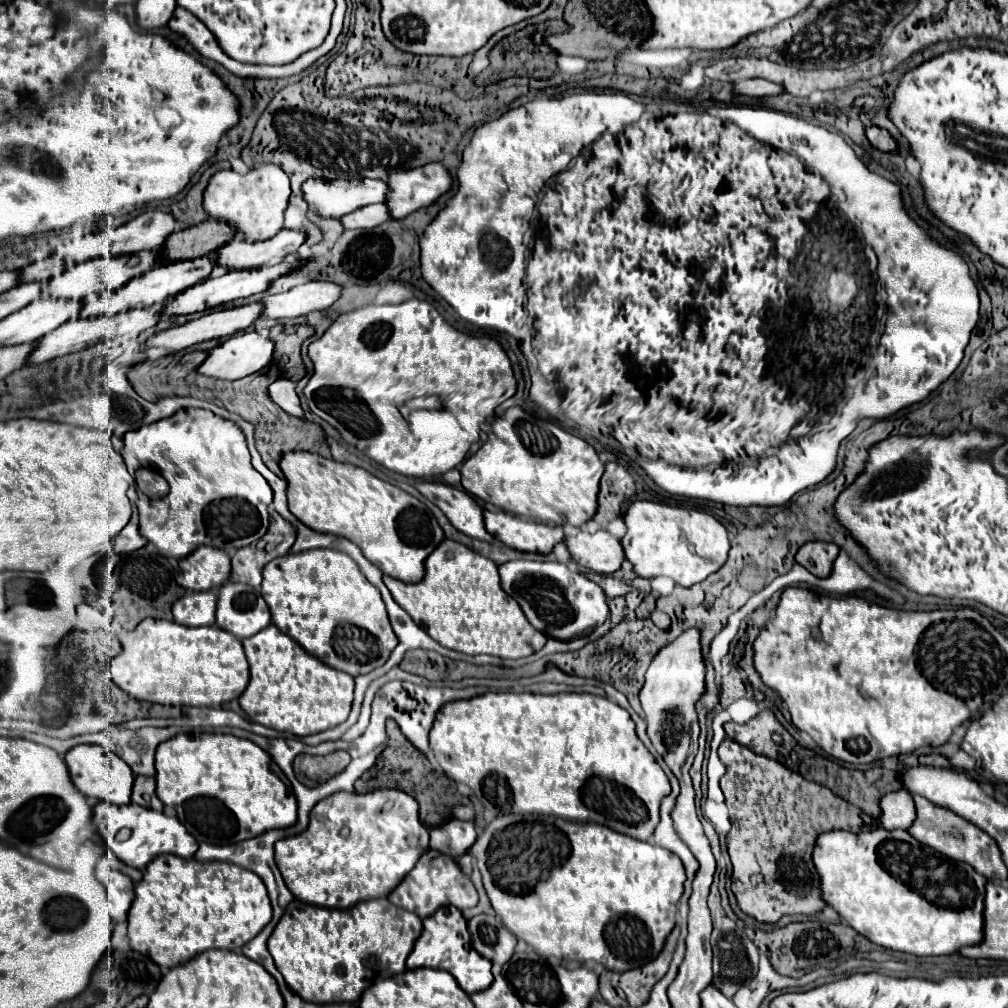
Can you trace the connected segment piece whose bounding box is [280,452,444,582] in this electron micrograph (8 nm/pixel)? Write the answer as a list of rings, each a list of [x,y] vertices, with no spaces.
[[[286,452],[280,464],[288,482],[290,512],[308,528],[338,534],[358,544],[362,554],[384,574],[402,582],[424,578],[426,556],[444,540],[430,508],[412,494],[372,476],[364,468],[308,452]]]

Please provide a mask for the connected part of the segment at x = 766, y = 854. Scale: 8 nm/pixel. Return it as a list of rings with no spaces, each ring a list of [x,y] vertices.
[[[730,738],[720,744],[718,756],[726,766],[726,774],[720,780],[720,786],[726,796],[726,806],[732,822],[732,828],[728,832],[728,854],[734,866],[732,892],[738,900],[738,906],[760,922],[778,922],[784,914],[816,914],[826,904],[820,896],[818,874],[812,864],[814,840],[818,838],[818,834],[830,830],[860,832],[862,828],[870,828],[872,822],[862,820],[862,810],[836,796],[830,788],[808,782],[780,762],[758,756]]]

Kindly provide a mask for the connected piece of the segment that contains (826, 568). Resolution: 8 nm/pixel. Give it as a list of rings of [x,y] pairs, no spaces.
[[[806,542],[796,552],[796,562],[812,574],[826,578],[832,572],[832,564],[838,556],[838,546],[832,542]]]

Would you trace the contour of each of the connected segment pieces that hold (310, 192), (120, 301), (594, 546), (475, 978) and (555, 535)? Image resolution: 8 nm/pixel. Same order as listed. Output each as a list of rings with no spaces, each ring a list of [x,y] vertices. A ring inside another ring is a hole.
[[[308,178],[302,182],[302,198],[320,218],[340,218],[362,206],[382,202],[386,196],[384,180],[324,180]]]
[[[200,256],[194,260],[182,260],[182,262],[172,262],[172,264],[160,264],[158,268],[152,268],[146,272],[146,276],[138,276],[138,280],[132,280],[130,284],[124,284],[118,288],[118,292],[102,292],[92,300],[84,300],[84,306],[80,308],[76,318],[92,318],[100,314],[118,314],[124,310],[134,310],[134,308],[150,308],[154,304],[166,302],[170,296],[176,296],[178,292],[202,282],[204,278],[210,276],[214,270],[214,260],[212,256]]]
[[[598,530],[594,534],[578,532],[578,536],[564,538],[564,544],[578,566],[600,574],[616,572],[624,560],[620,540],[610,536],[606,530]]]
[[[444,906],[424,920],[424,930],[414,944],[414,950],[410,952],[410,956],[406,960],[406,966],[410,970],[416,970],[416,968],[446,970],[456,978],[460,988],[468,994],[484,990],[492,982],[490,962],[486,958],[478,956],[478,952],[474,952],[474,948],[470,944],[470,934],[468,934],[468,928],[466,928],[466,920],[464,920],[462,912],[454,906]]]
[[[484,510],[484,524],[486,524],[486,530],[496,540],[500,540],[502,544],[506,544],[510,548],[524,550],[524,552],[548,554],[548,552],[552,552],[554,544],[562,542],[562,538],[564,538],[562,528],[558,528],[558,526],[524,522],[506,512]]]

